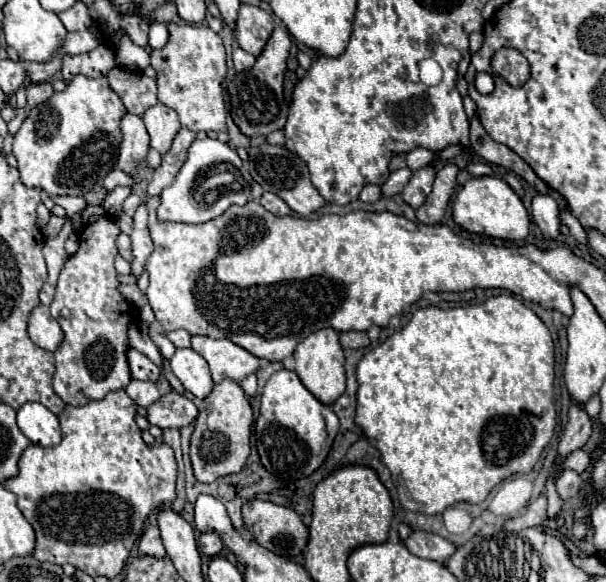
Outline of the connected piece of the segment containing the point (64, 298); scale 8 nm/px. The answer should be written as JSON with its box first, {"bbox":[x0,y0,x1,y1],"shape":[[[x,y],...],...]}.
{"bbox":[51,217,139,405],"shape":[[[99,217],[97,221],[85,225],[79,233],[79,249],[75,255],[71,255],[57,281],[55,297],[51,303],[51,315],[57,319],[57,323],[63,329],[63,343],[55,349],[55,375],[53,375],[53,389],[55,393],[67,403],[67,405],[85,405],[95,399],[103,399],[107,393],[125,389],[131,381],[131,371],[127,363],[127,351],[129,351],[129,337],[127,331],[131,325],[139,323],[139,311],[133,309],[133,305],[119,293],[119,273],[115,271],[113,263],[117,257],[117,237],[121,235],[119,225],[113,217]]]}

